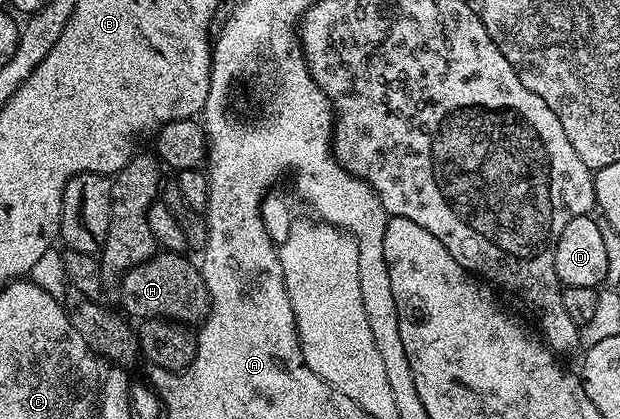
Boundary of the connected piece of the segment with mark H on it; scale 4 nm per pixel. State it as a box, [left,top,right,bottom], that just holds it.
[120,253,210,325]

